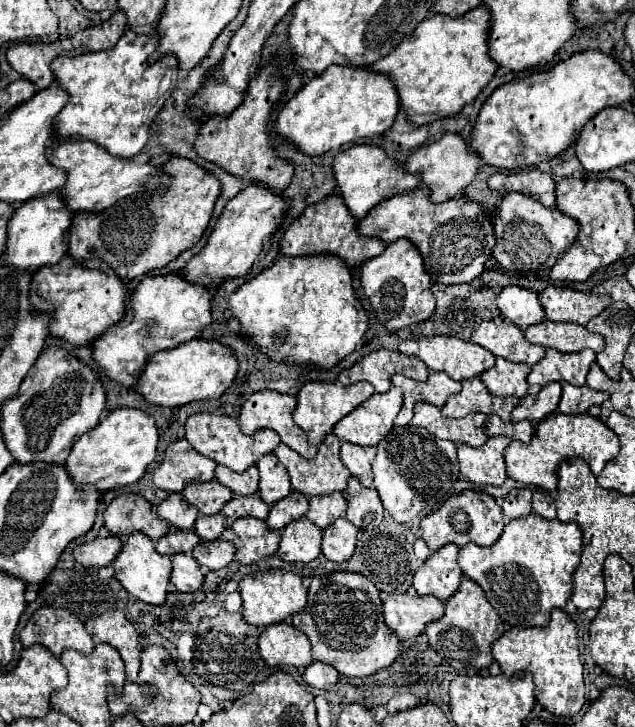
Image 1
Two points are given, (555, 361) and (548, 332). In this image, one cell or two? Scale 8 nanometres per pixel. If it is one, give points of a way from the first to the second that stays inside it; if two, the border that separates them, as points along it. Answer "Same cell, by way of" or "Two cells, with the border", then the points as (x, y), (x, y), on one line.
Two cells, with the border (546, 349), (554, 348), (554, 351), (569, 355), (588, 348), (596, 355)

